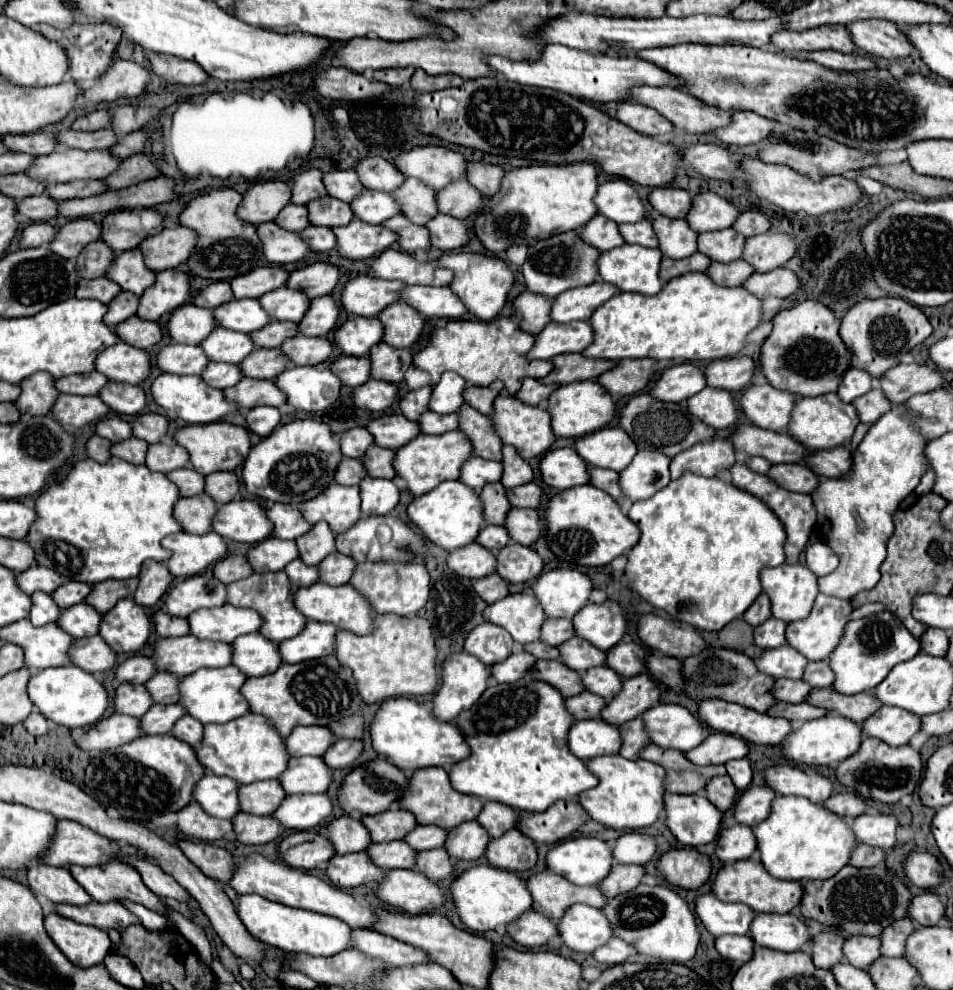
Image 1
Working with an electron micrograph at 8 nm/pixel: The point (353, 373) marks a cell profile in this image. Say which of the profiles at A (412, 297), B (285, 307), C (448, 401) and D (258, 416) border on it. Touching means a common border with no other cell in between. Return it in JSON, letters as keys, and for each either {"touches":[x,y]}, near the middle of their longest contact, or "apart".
{"A":"apart","B":"apart","C":"apart","D":"apart"}

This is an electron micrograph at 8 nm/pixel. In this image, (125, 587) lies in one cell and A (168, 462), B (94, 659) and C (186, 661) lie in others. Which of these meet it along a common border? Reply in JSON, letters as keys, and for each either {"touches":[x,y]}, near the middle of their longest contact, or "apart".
{"A":"apart","B":"apart","C":"apart"}

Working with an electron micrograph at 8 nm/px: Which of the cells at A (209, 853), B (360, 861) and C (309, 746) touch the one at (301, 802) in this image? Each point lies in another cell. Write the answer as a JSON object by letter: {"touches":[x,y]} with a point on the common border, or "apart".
{"A":"apart","B":"apart","C":"apart"}

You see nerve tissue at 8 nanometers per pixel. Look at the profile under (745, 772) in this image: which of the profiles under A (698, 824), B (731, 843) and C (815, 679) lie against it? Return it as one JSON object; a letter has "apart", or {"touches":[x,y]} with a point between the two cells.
{"A":"apart","B":"apart","C":"apart"}

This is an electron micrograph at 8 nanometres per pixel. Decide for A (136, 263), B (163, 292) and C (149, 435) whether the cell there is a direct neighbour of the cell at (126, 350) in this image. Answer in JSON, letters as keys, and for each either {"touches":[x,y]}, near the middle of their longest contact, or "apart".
{"A":"apart","B":"apart","C":"apart"}

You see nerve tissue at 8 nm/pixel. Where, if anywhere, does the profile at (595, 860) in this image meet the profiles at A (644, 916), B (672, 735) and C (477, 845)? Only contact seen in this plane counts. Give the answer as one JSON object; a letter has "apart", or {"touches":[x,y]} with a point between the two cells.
{"A":"apart","B":"apart","C":"apart"}

